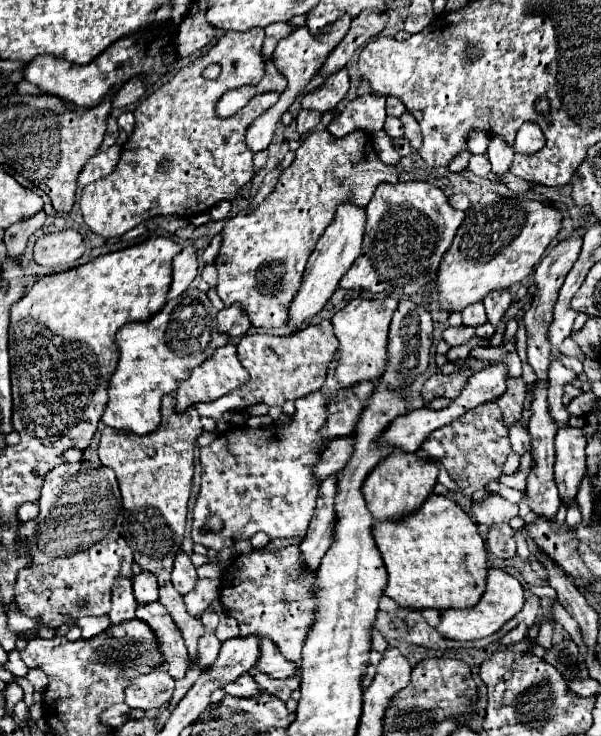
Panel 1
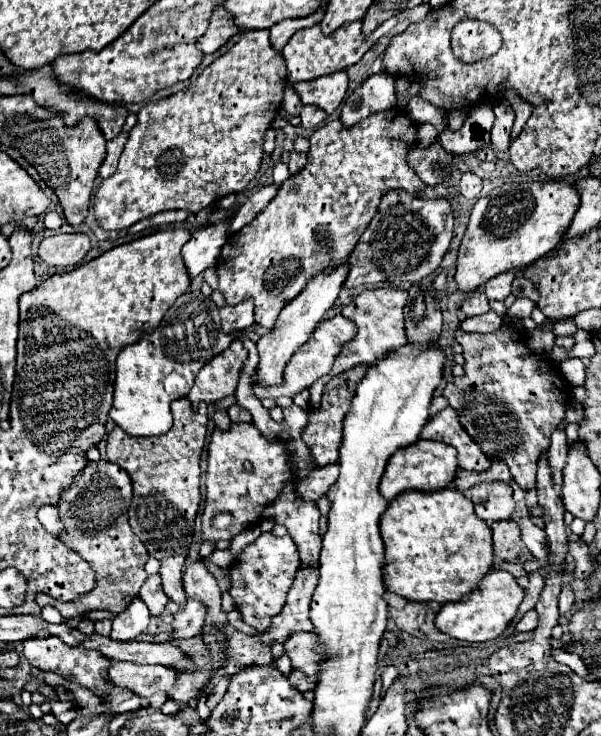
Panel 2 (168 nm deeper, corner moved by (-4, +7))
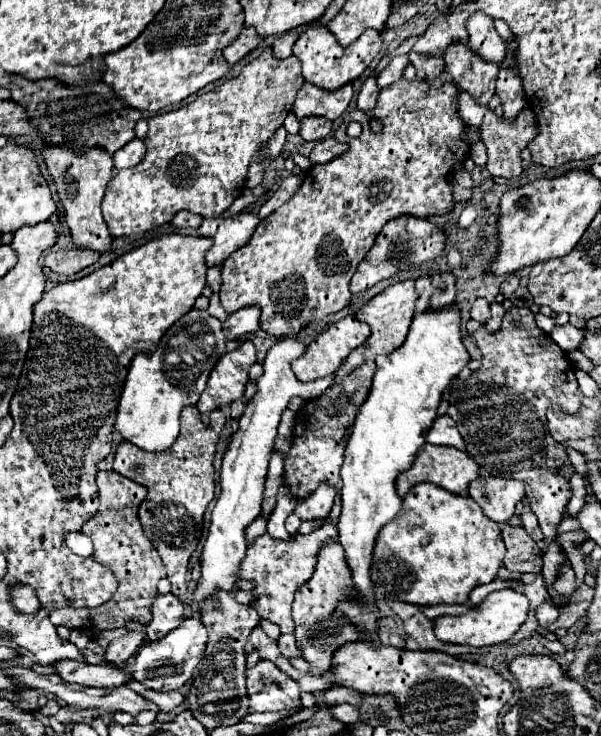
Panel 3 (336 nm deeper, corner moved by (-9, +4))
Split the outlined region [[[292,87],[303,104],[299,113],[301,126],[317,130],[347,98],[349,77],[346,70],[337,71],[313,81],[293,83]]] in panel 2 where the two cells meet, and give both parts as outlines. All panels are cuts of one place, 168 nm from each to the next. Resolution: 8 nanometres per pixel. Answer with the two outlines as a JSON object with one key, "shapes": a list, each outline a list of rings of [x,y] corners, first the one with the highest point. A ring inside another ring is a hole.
{"shapes":[[[[344,71],[314,79],[293,83],[294,91],[300,97],[303,105],[315,105],[329,115],[332,115],[348,96],[349,77]]],[[[303,105],[299,116],[302,127],[314,130],[317,130],[319,126],[325,124],[329,117],[327,113],[322,112],[322,110],[315,107],[315,105]]]]}

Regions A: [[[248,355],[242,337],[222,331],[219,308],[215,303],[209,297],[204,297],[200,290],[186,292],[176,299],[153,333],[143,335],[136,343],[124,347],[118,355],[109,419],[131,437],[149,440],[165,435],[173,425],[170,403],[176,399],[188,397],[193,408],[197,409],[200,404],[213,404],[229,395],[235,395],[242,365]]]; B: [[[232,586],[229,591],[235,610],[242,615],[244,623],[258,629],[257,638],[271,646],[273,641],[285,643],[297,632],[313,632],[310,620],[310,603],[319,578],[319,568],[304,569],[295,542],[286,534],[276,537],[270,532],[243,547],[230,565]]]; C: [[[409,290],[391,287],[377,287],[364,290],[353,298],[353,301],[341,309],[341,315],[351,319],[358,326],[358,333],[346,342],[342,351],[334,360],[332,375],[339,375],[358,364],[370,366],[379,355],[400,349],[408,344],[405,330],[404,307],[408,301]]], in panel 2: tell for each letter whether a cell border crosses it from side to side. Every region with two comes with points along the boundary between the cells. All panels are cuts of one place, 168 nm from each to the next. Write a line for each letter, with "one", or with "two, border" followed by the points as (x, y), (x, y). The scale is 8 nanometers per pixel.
A: two, border (236, 335), (229, 345), (216, 354), (195, 375), (187, 396)
B: two, border (301, 566), (296, 572), (281, 610), (270, 621), (267, 629), (259, 632)
C: one

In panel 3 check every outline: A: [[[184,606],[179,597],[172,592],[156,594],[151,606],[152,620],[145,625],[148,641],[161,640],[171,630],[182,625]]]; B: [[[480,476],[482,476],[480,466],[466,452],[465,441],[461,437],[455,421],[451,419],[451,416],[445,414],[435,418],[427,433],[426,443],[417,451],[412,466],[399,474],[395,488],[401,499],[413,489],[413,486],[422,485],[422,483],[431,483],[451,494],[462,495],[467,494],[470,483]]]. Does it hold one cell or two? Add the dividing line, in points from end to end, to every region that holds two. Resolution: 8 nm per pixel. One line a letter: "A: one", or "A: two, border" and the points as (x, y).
A: one
B: two, border (426, 443), (449, 445), (465, 451)

